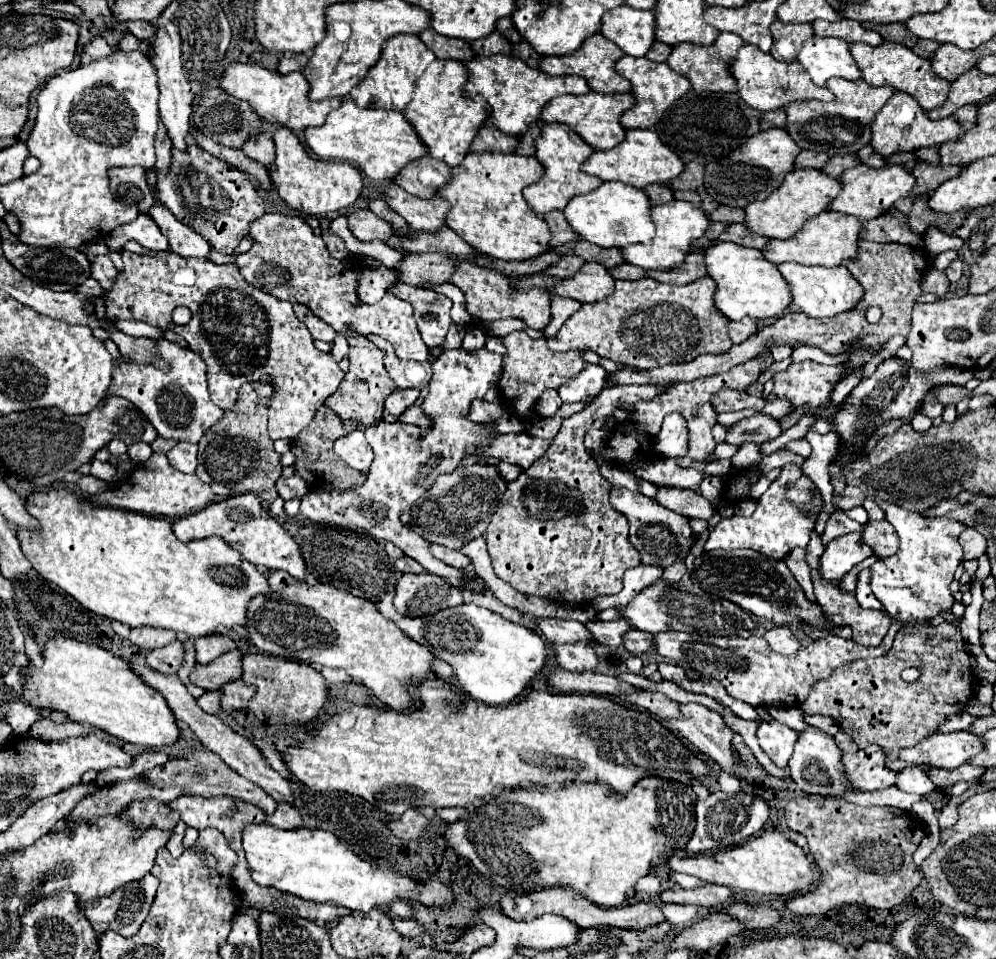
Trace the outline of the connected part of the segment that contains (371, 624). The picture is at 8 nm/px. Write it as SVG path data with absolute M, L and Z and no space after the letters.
M270 572L268 576L270 582L270 594L262 596L258 594L256 598L252 598L252 602L248 604L246 610L246 630L248 630L248 642L254 644L258 650L278 656L278 658L288 658L288 660L296 660L296 662L316 662L322 666L330 666L330 668L342 668L346 670L348 676L358 678L366 688L370 688L374 692L374 696L390 706L392 710L406 710L412 706L410 700L410 692L408 692L408 684L414 682L422 682L424 678L428 678L430 674L430 666L434 654L424 648L422 644L414 642L412 638L408 638L400 628L396 628L394 622L386 620L372 602L352 596L346 590L338 590L330 584L322 584L316 582L314 586L308 586L306 582L294 580L292 576L284 574L284 572Z

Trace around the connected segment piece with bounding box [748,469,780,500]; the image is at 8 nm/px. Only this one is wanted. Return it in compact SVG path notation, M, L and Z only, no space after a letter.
M773 469L767 473L764 473L759 478L758 482L752 487L749 499L759 499L759 497L764 494L771 485L771 483L778 477L780 469Z

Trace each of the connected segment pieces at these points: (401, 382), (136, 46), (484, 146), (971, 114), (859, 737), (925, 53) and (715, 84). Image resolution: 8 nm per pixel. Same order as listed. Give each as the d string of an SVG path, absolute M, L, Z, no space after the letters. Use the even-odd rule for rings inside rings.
M376 335L367 336L384 353L384 365L390 372L390 378L396 382L398 388L424 388L432 376L432 364L430 360L426 362L406 362L396 358L394 348Z
M124 34L124 38L122 38L122 42L120 42L118 48L122 48L122 50L142 50L144 54L148 54L148 46L146 46L146 42L134 38L132 34Z
M484 124L470 144L470 152L514 152L518 140L502 134L492 124Z
M962 106L960 110L956 110L956 114L952 114L952 118L968 130L976 126L976 112L978 112L978 106Z
M942 622L936 628L906 624L898 630L888 654L838 666L830 678L812 686L800 710L804 714L832 716L840 730L852 736L860 748L876 744L888 758L896 758L902 748L914 746L924 736L930 736L948 716L962 712L974 692L970 654L962 640L960 624ZM912 666L920 670L920 678L908 684L900 678L900 672Z
M918 40L918 42L912 46L912 52L928 60L928 58L932 58L936 46L940 46L940 44L936 44L936 42L932 42L932 40Z
M720 32L714 44L710 46L698 46L698 44L676 44L672 46L672 54L668 58L668 66L686 76L692 84L694 92L734 92L736 80L732 78L728 70L728 62L734 58L736 50L744 44L744 40L738 34L732 32Z

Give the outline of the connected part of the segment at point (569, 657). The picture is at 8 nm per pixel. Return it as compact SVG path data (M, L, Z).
M574 642L572 646L552 644L552 652L554 652L558 666L570 672L594 670L598 664L598 656L594 654L592 646L584 646L582 642Z

